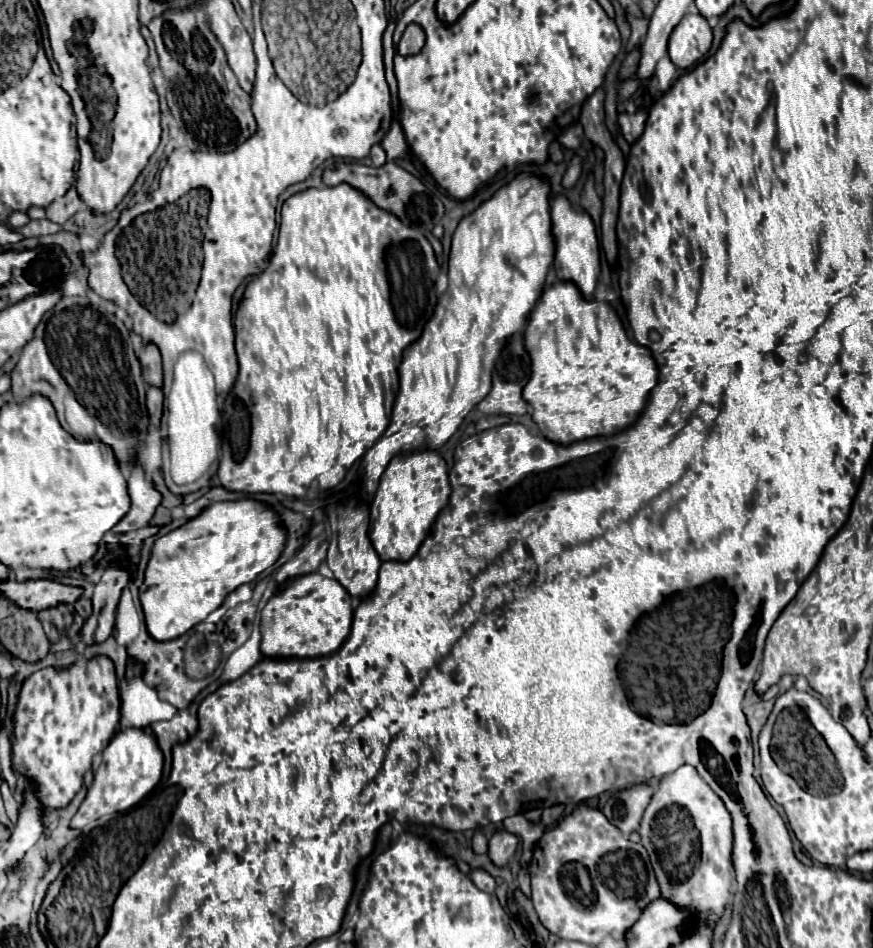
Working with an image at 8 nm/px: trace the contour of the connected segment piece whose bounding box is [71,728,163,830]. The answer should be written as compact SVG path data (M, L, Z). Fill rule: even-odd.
M125 728L119 734L113 736L109 746L103 750L101 764L95 770L95 780L87 792L87 798L79 806L77 814L71 820L71 828L85 828L89 822L113 814L113 812L123 812L141 802L161 780L161 770L163 770L163 754L155 742L153 736L149 736L145 730L137 728Z

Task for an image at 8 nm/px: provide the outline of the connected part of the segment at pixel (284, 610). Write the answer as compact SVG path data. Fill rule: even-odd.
M311 572L311 576L295 576L295 580L287 580L287 584L281 584L277 592L267 600L265 608L261 610L261 652L267 658L317 658L327 656L335 652L343 640L349 636L353 620L353 608L351 608L351 594L335 580L325 578L317 572Z

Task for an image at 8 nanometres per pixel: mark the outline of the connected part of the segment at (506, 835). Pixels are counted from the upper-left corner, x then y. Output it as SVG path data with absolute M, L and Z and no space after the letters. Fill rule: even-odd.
M507 830L503 832L495 832L489 840L489 858L497 864L503 866L509 862L509 858L515 854L519 844L519 838Z

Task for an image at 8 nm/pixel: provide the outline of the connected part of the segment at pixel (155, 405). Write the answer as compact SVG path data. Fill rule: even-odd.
M147 388L147 410L153 426L159 426L163 414L163 390L161 388Z

